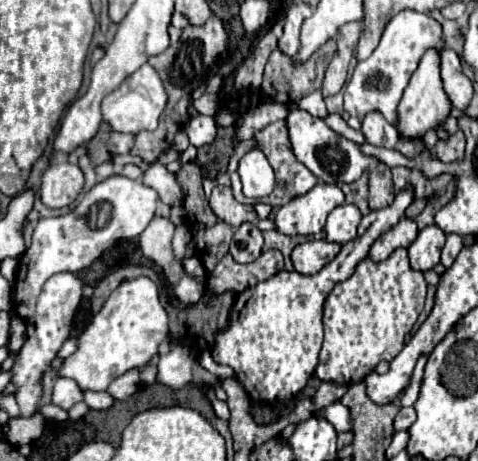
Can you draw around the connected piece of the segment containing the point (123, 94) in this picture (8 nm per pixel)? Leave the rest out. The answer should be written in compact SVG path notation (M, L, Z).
M143 64L133 74L129 74L117 90L113 90L101 104L103 120L111 124L115 132L139 134L141 130L155 130L159 116L167 104L167 94L157 70L151 64Z

